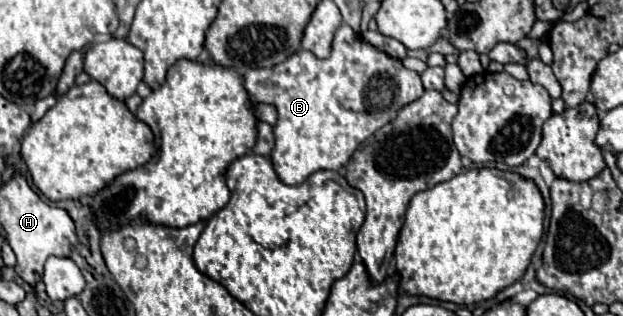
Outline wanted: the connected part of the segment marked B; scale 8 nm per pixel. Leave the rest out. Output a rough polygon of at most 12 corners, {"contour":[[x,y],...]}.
{"contour":[[345,23],[327,59],[249,69],[277,177],[343,171],[425,91]]}

